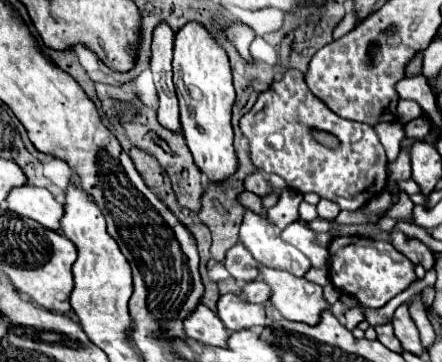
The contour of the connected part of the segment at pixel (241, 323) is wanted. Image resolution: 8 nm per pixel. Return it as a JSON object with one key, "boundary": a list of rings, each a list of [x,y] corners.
{"boundary":[[[224,294],[218,300],[218,316],[228,330],[238,332],[254,326],[266,326],[266,310],[260,304],[246,302],[238,294]]]}

